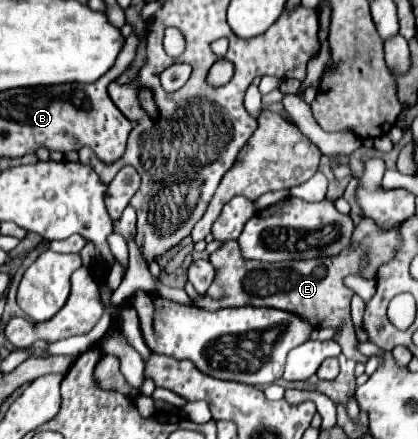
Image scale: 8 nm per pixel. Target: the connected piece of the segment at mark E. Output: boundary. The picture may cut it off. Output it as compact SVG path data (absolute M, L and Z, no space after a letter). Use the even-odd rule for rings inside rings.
M362 218L354 230L352 244L348 250L344 250L336 258L314 258L314 260L298 260L298 262L252 262L246 260L240 254L240 246L236 240L228 240L218 252L210 254L212 266L216 268L216 278L208 292L196 300L200 308L206 310L220 310L228 306L272 306L280 310L292 310L312 322L316 328L324 326L340 326L342 332L334 338L340 346L346 358L354 362L366 362L366 356L358 350L358 338L350 320L350 300L354 292L344 284L346 276L360 276L364 280L376 278L376 270L380 264L392 260L396 256L396 250L400 248L400 228L388 230L376 230L376 222L368 222L368 218ZM364 250L368 250L368 270L360 270L360 262L364 260Z

